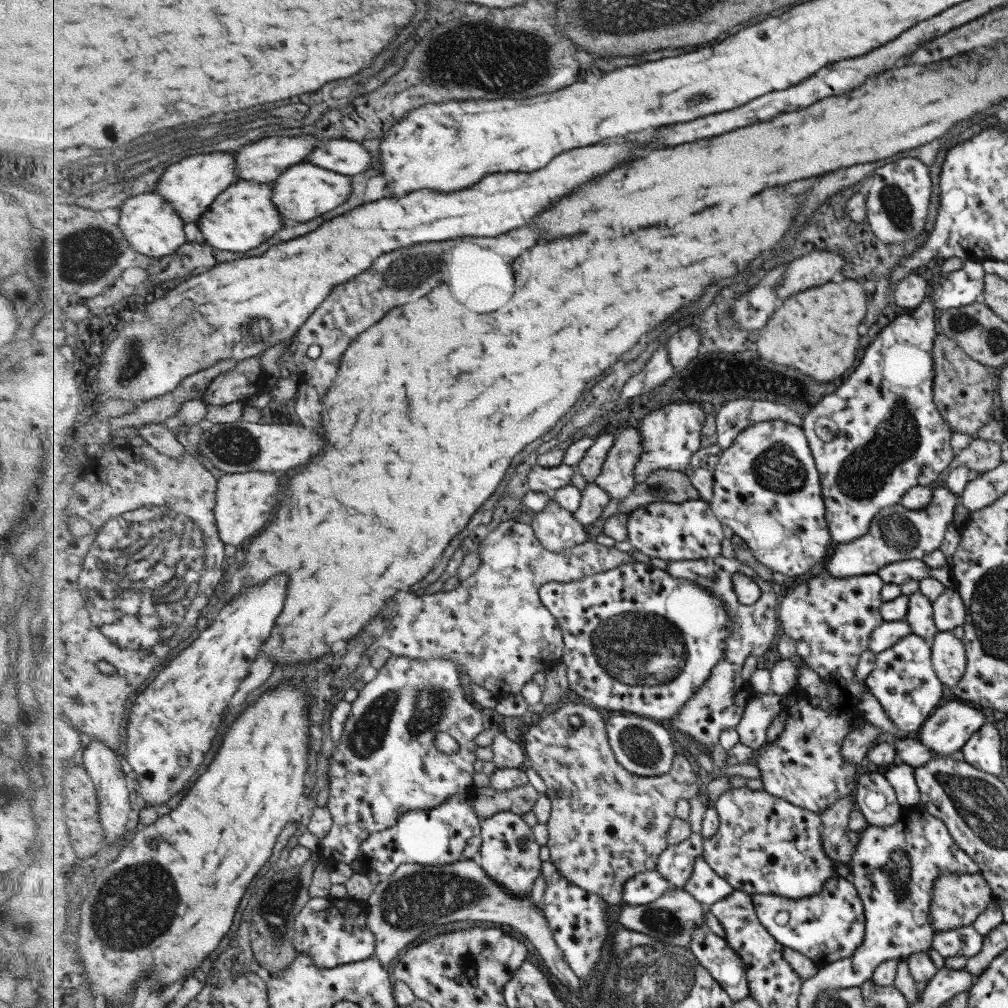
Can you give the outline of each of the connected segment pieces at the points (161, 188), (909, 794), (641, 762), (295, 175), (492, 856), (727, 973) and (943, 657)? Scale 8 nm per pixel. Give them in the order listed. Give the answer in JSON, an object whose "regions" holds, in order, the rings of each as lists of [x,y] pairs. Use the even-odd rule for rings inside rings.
{"regions":[[[[215,152],[184,159],[182,163],[167,168],[166,174],[159,179],[155,193],[166,197],[185,222],[196,222],[210,210],[211,204],[231,185],[239,182],[239,165],[235,153]]],[[[896,763],[882,771],[882,776],[887,779],[895,791],[895,798],[900,807],[918,807],[920,794],[915,785],[914,768],[908,764]]],[[[612,713],[607,717],[606,727],[610,745],[627,772],[651,777],[666,775],[673,770],[674,760],[678,756],[677,748],[665,724],[632,713]]],[[[307,161],[296,164],[287,169],[281,178],[271,182],[274,184],[274,203],[278,205],[283,217],[299,223],[309,222],[346,202],[353,190],[350,177]]],[[[511,811],[498,812],[482,821],[482,845],[478,860],[483,868],[498,883],[501,883],[510,893],[518,897],[530,897],[535,880],[542,874],[542,864],[539,847],[534,835],[534,827],[529,826],[519,813]],[[523,842],[526,847],[523,848]]],[[[703,926],[693,935],[690,949],[703,967],[725,988],[734,1003],[750,996],[745,961],[729,946],[726,937]]],[[[949,631],[936,632],[930,647],[931,668],[941,684],[952,687],[963,676],[966,658],[962,640]]]]}

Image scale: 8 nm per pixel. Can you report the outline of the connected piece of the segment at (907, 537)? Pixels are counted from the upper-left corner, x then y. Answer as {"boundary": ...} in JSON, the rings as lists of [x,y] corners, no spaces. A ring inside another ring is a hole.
{"boundary":[[[941,480],[931,486],[931,493],[933,496],[923,510],[905,509],[899,504],[881,508],[875,514],[866,535],[851,543],[835,543],[834,555],[827,560],[827,566],[823,568],[823,572],[819,572],[819,575],[847,578],[876,574],[877,570],[881,570],[891,562],[922,559],[925,554],[938,550],[947,527],[953,522],[953,509],[957,498],[951,496]]]}

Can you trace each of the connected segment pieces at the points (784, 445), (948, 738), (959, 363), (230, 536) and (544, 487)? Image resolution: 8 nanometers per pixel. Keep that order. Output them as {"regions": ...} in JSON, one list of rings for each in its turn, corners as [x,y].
{"regions":[[[[784,420],[758,422],[739,433],[733,446],[724,450],[714,474],[713,500],[709,503],[723,525],[744,538],[753,555],[774,572],[796,577],[821,566],[831,548],[821,499],[818,469],[811,458],[810,440],[804,428]]],[[[957,700],[947,701],[922,722],[918,741],[937,757],[960,750],[971,734],[985,723],[983,711]]],[[[937,333],[932,344],[932,401],[952,432],[974,436],[996,407],[997,377],[962,352],[954,340]]],[[[251,471],[244,473],[225,473],[218,478],[218,514],[219,533],[226,544],[239,547],[247,538],[255,536],[263,524],[273,516],[273,508],[281,496],[281,480],[272,472]]],[[[562,464],[553,468],[535,466],[529,471],[527,477],[530,490],[552,494],[571,485],[573,474],[575,470],[571,466]]]]}

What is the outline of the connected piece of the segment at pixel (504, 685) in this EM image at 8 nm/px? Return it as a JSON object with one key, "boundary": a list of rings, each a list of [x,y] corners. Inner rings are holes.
{"boundary":[[[514,517],[501,523],[494,531],[491,531],[489,536],[485,537],[485,540],[480,545],[477,546],[477,554],[483,559],[483,564],[479,566],[479,570],[476,570],[469,578],[462,579],[461,584],[457,588],[450,591],[439,591],[425,596],[409,596],[407,600],[401,600],[400,605],[398,605],[397,608],[397,614],[394,615],[394,625],[391,628],[392,635],[385,646],[387,646],[387,649],[394,657],[407,656],[411,659],[428,661],[443,656],[447,657],[449,660],[454,660],[457,665],[459,664],[459,668],[462,668],[463,672],[468,674],[468,678],[473,683],[479,687],[485,687],[497,698],[504,699],[505,697],[521,693],[522,688],[531,681],[531,678],[533,678],[537,672],[541,672],[541,670],[547,672],[557,659],[562,658],[566,647],[563,629],[561,629],[559,621],[552,615],[550,609],[543,604],[541,597],[542,586],[551,582],[573,583],[600,572],[615,570],[615,568],[621,567],[621,564],[636,562],[635,558],[629,556],[627,552],[621,552],[621,550],[617,550],[617,548],[599,544],[593,540],[593,538],[587,542],[577,544],[577,546],[566,548],[567,550],[563,550],[563,552],[551,552],[551,550],[547,549],[548,548],[543,546],[542,541],[539,540],[539,537],[536,536],[531,525],[523,524]]]}

